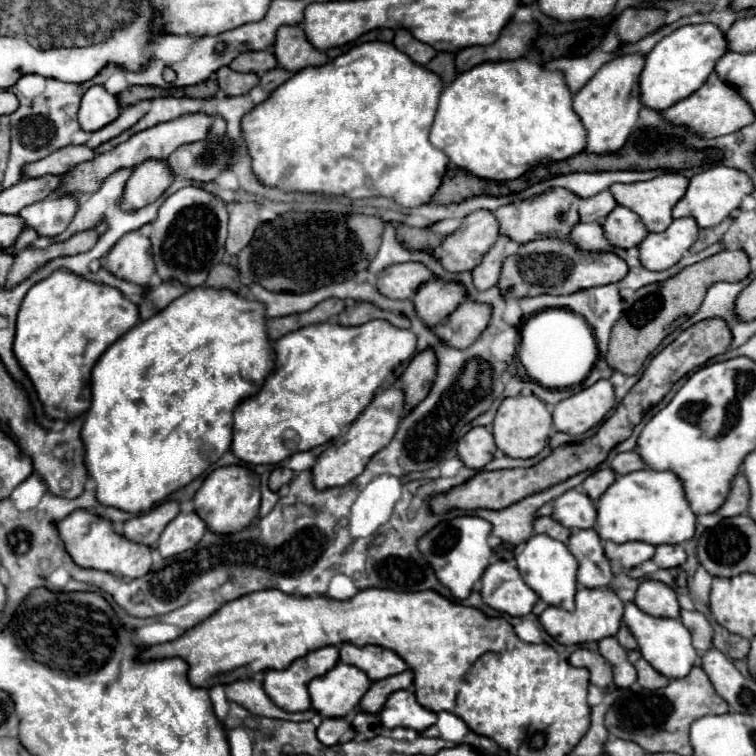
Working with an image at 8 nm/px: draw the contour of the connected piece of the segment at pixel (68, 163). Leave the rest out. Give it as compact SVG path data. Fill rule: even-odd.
M65 146L55 150L53 154L49 154L47 158L41 158L37 162L25 164L23 166L23 178L39 178L45 174L65 174L69 168L73 168L75 164L87 162L95 156L95 152L87 146Z

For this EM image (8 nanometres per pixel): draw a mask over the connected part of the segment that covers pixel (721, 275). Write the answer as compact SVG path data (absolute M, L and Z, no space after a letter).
M723 250L715 256L709 256L703 262L697 262L693 266L683 268L673 278L659 282L659 284L647 284L639 288L633 296L633 304L627 308L627 312L617 320L617 324L611 330L611 342L607 352L607 364L611 370L617 370L625 376L637 374L647 356L661 344L661 340L671 334L677 328L677 322L685 316L693 316L703 296L707 294L707 288L715 282L739 282L749 276L749 258L743 250Z

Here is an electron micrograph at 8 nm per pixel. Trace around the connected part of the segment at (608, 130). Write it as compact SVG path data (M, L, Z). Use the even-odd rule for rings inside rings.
M629 54L617 56L607 62L575 96L573 110L581 118L587 132L585 152L589 154L611 154L617 152L627 136L631 134L637 114L641 110L639 102L639 74L643 70L643 56Z

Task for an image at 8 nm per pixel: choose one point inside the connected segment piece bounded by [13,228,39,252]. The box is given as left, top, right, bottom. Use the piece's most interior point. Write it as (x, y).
(27, 236)

